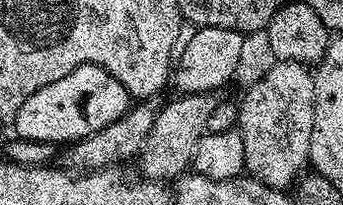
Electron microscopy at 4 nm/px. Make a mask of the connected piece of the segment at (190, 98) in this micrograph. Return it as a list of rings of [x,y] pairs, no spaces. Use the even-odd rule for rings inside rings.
[[[189,92],[177,97],[177,100],[170,101],[165,108],[161,107],[157,111],[154,126],[138,157],[140,175],[151,180],[172,182],[192,168],[194,150],[198,150],[198,142],[202,142],[205,132],[208,131],[210,113],[214,106],[222,103],[216,92]]]

